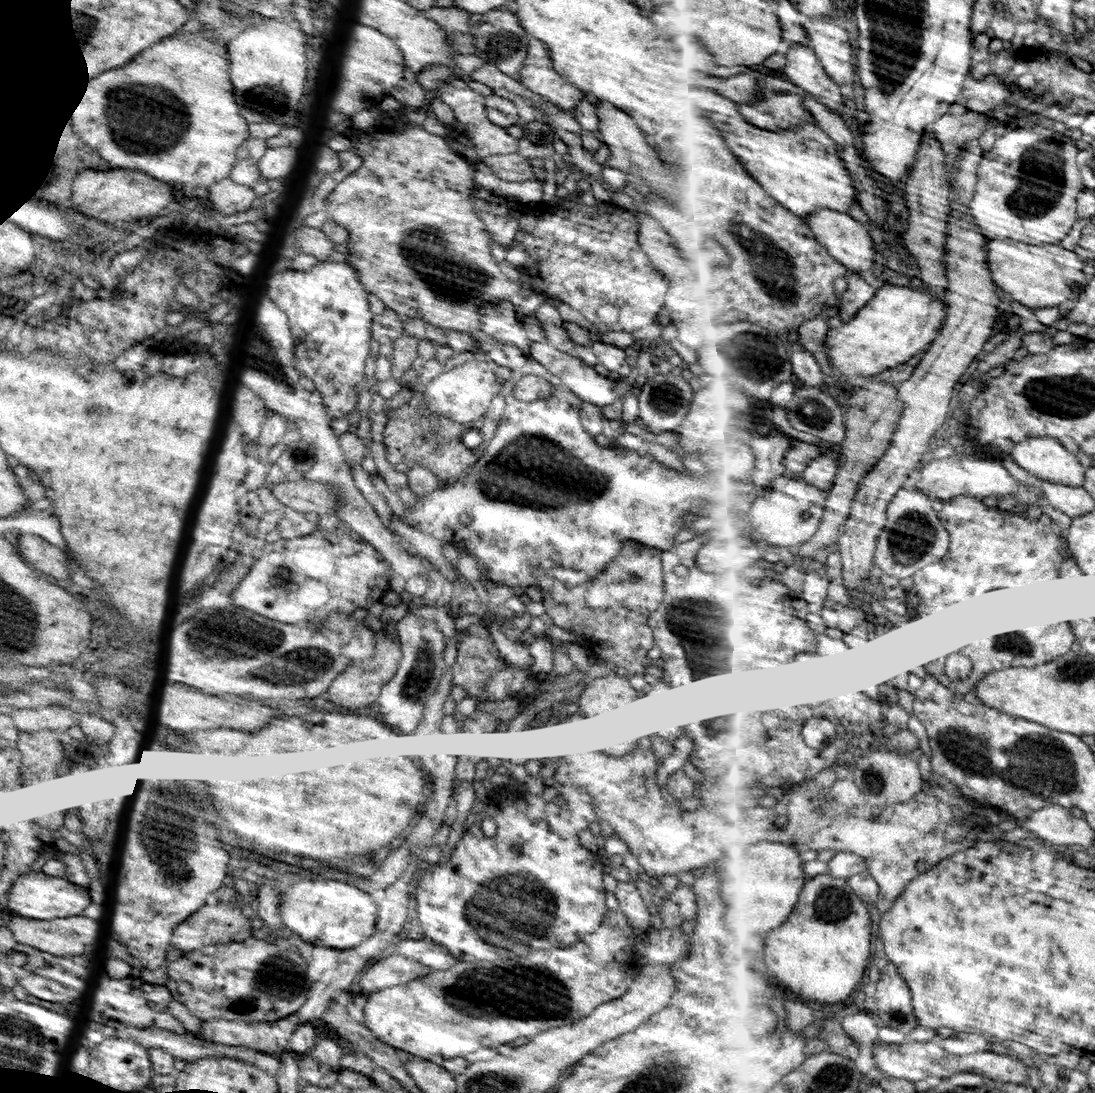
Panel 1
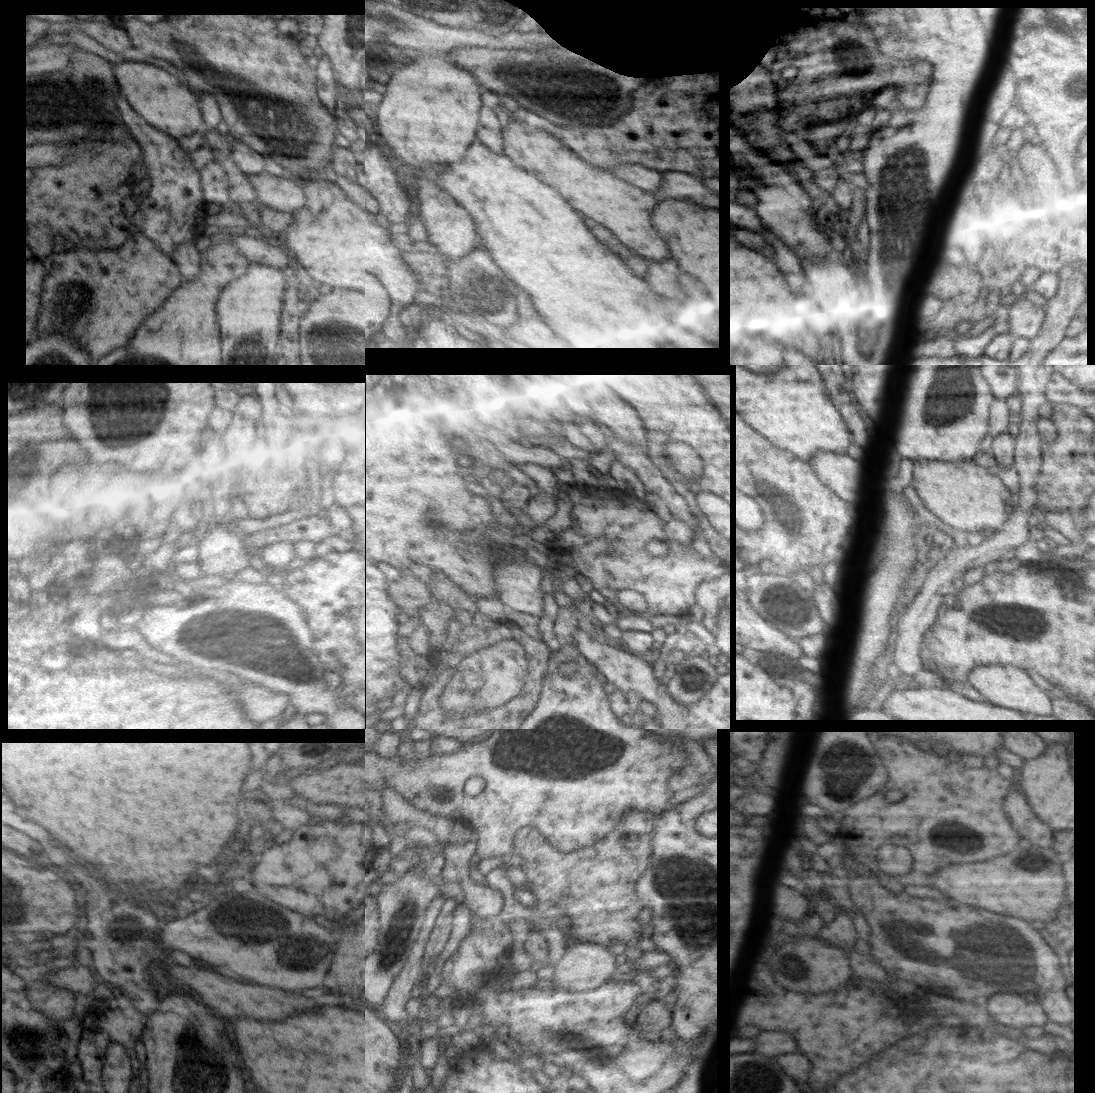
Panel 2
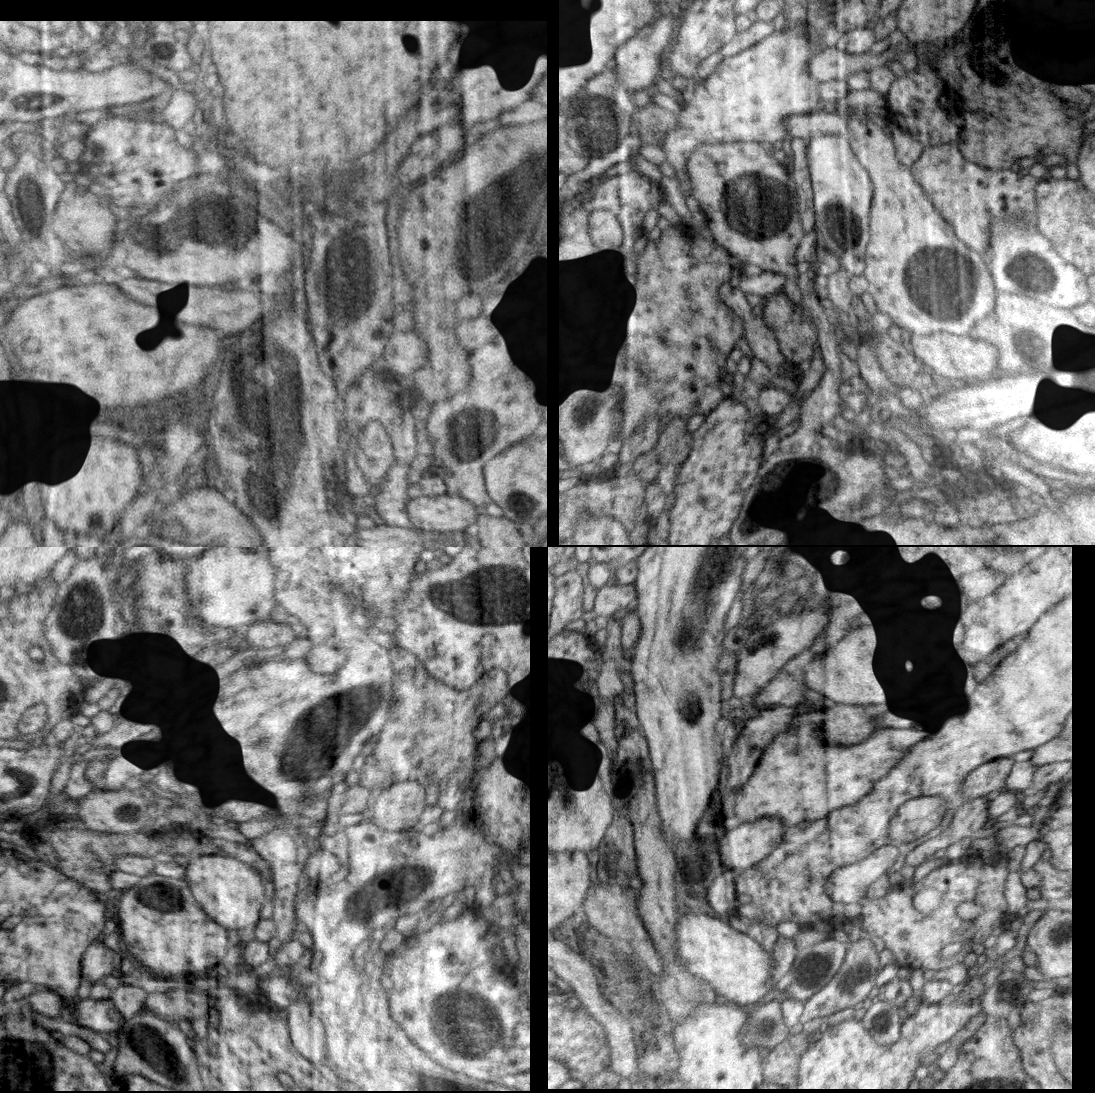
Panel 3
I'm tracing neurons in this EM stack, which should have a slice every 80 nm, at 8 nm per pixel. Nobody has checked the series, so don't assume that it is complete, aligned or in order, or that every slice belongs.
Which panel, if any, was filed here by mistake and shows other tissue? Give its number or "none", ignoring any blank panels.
none

